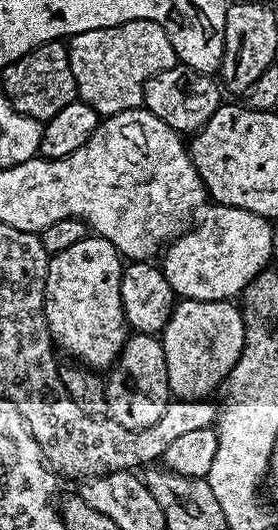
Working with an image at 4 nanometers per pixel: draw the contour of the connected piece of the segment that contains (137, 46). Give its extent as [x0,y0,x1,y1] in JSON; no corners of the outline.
[67,21,179,116]

